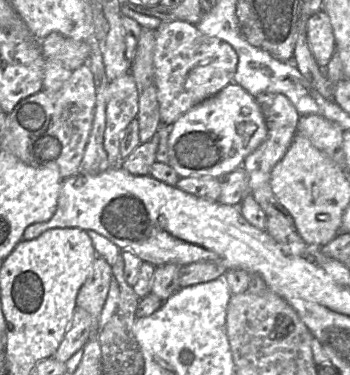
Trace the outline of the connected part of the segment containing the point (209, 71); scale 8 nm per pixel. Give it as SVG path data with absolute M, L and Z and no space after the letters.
M162 21L155 30L153 51L154 77L162 125L172 125L193 107L219 93L233 78L238 63L238 55L225 41L203 34L195 25L186 21Z

